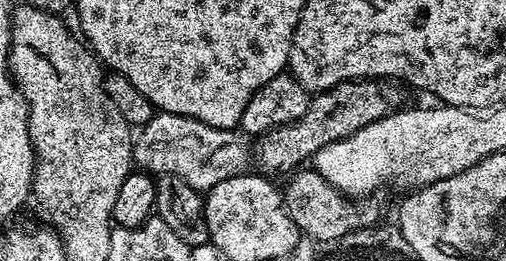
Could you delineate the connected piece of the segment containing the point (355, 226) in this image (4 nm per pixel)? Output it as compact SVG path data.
M301 169L290 179L293 180L290 181L289 188L284 188L283 191L285 206L289 208L289 215L298 232L302 236L308 237L314 244L333 245L345 234L361 230L364 227L371 227L382 218L380 217L381 207L376 203L376 198L360 199L347 196L331 186L318 171Z

